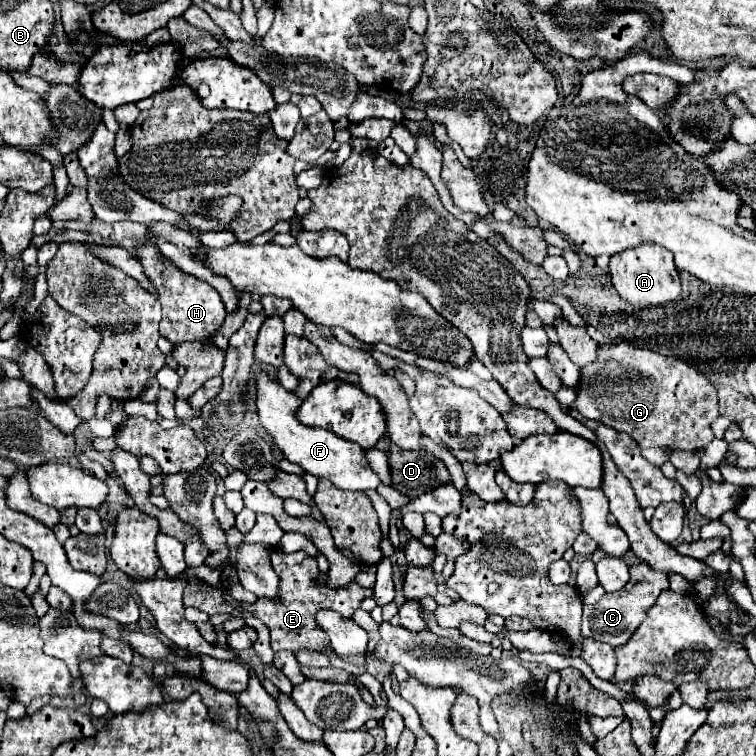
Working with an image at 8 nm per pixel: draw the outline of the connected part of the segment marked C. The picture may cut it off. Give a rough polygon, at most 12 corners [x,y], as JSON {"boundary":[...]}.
{"boundary":[[631,565],[623,591],[583,605],[583,637],[619,647],[643,623],[667,575]]}

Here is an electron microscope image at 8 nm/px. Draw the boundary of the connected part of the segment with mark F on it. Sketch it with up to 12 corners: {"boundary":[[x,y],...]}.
{"boundary":[[257,369],[259,423],[291,463],[339,489],[379,485],[363,447],[297,423],[303,401]]}

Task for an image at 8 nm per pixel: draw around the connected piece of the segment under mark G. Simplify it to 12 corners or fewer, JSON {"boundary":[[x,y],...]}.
{"boundary":[[627,343],[583,369],[581,415],[641,449],[713,441],[717,389]]}

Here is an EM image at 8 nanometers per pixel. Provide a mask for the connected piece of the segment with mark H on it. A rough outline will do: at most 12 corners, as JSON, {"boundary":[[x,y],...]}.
{"boundary":[[151,233],[139,263],[159,289],[161,337],[209,341],[227,315],[219,293],[163,269]]}

